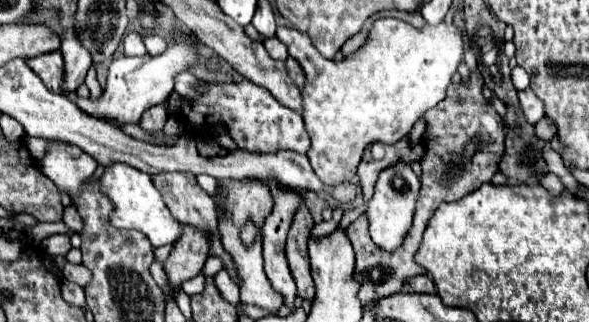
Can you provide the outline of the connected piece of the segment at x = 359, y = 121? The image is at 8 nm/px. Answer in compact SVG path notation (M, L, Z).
M379 19L369 33L367 43L357 49L347 59L335 63L325 59L311 43L305 33L299 33L293 27L277 27L277 39L283 41L289 49L289 55L301 63L307 75L307 85L303 93L303 119L309 129L311 149L307 153L313 171L325 185L339 185L349 181L365 147L373 141L397 143L401 137L411 133L413 123L431 107L445 99L445 91L451 85L451 77L457 73L463 61L463 29L455 23L441 21L439 25L427 25L417 29L411 23L399 19Z

